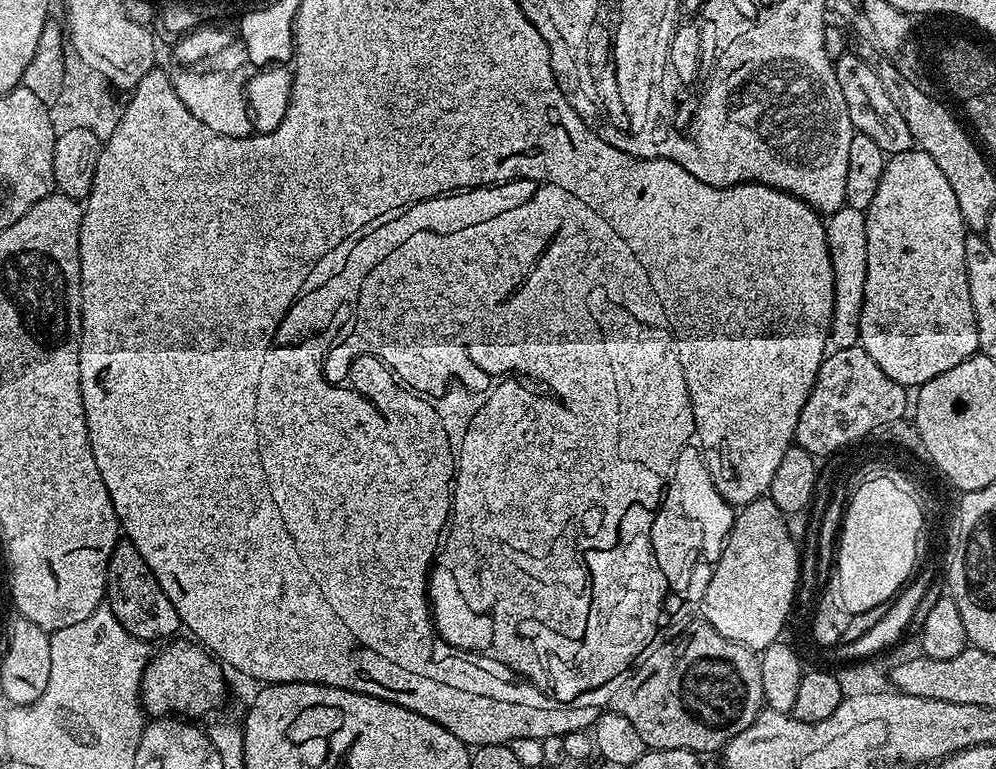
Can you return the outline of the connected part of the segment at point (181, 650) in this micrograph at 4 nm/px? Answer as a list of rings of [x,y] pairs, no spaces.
[[[177,639],[175,642],[168,642],[163,645],[164,648],[160,653],[153,655],[151,659],[148,661],[148,665],[144,668],[144,677],[142,678],[142,682],[140,683],[140,702],[145,711],[145,713],[151,714],[153,717],[159,718],[162,716],[170,716],[176,718],[200,718],[196,716],[204,716],[207,712],[212,712],[215,708],[220,708],[224,704],[224,695],[228,692],[228,684],[224,681],[224,672],[219,663],[214,659],[213,653],[205,650],[199,643],[192,642],[193,644],[187,644],[186,641]]]

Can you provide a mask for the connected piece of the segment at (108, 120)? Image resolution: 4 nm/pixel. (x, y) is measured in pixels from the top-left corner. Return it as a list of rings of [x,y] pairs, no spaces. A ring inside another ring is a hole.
[[[67,51],[61,54],[61,90],[52,101],[46,102],[46,110],[50,114],[50,122],[58,130],[77,128],[90,130],[101,142],[108,140],[110,134],[120,121],[121,105],[116,105],[114,89],[98,70],[86,66],[82,61],[73,58]]]

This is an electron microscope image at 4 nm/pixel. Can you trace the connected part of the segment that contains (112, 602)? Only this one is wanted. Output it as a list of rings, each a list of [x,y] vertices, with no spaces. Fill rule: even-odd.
[[[127,538],[117,542],[110,554],[106,607],[114,614],[114,618],[118,618],[118,622],[122,622],[125,630],[139,640],[164,642],[175,637],[175,632],[182,628],[178,610],[162,590],[160,579],[150,570],[150,566],[146,566],[144,556],[138,554]]]

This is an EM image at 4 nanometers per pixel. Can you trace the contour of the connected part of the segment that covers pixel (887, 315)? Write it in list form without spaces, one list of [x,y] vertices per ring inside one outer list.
[[[913,150],[885,159],[878,191],[864,213],[864,221],[866,286],[858,344],[894,382],[915,389],[980,352],[966,274],[966,225],[962,210],[958,210],[958,198],[954,198],[954,190],[946,182],[946,174],[942,174],[938,162],[930,154]]]

